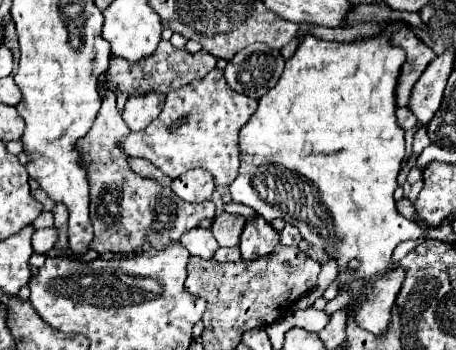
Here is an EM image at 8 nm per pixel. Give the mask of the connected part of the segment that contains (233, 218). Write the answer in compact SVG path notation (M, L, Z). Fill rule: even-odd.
M222 213L212 221L210 229L212 229L214 239L218 241L220 247L234 247L234 245L238 245L244 223L246 223L246 219L242 215Z

